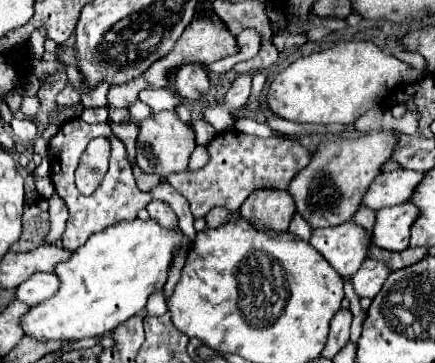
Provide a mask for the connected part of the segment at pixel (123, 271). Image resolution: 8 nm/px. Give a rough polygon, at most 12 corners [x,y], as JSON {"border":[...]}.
{"border":[[122,220],[56,266],[38,340],[100,336],[144,310],[192,242]]}

